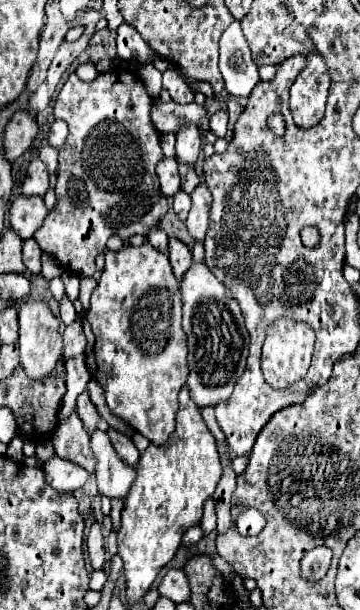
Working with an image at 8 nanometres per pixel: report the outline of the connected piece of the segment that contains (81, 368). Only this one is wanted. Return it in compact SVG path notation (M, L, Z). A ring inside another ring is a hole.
M75 356L75 358L69 358L65 362L65 370L67 370L67 394L63 396L63 404L61 404L61 410L59 410L59 422L63 422L63 416L67 416L67 412L73 412L75 410L75 400L77 396L87 390L87 384L91 380L91 374L87 370L87 364L85 364L85 356Z

